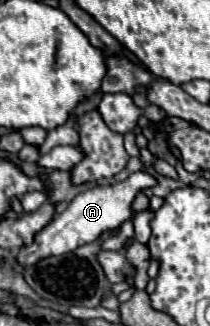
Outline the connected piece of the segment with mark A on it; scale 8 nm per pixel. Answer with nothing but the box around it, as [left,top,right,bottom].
[17,170,157,266]

